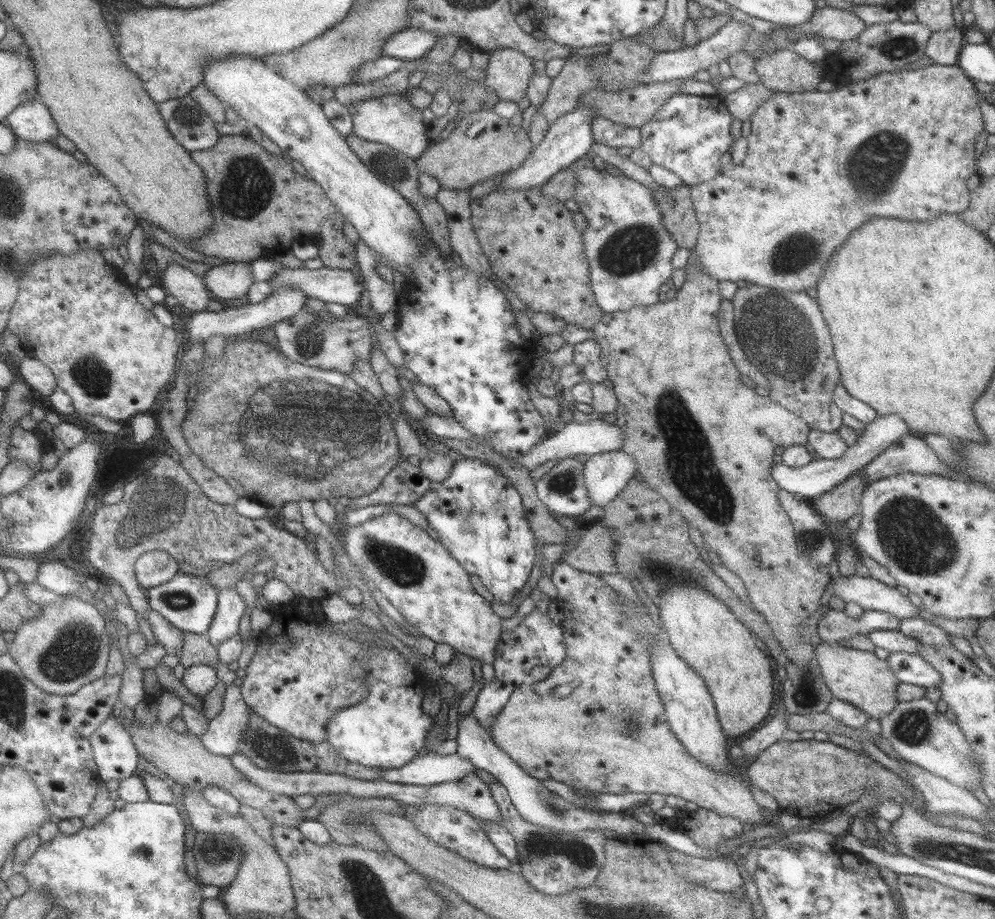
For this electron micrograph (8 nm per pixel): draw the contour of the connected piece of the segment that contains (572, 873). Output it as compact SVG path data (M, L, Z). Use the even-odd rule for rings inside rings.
M493 781L488 787L499 807L499 825L513 836L517 851L517 862L512 865L513 870L523 875L529 885L545 895L559 895L569 894L579 887L587 887L595 882L595 876L603 866L603 836L599 831L562 834L545 831L532 823L525 823L519 817L505 787L499 781Z

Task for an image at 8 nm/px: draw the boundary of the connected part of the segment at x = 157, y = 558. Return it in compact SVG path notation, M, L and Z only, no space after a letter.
M152 548L136 558L134 576L144 590L163 584L178 572L177 561L163 550Z

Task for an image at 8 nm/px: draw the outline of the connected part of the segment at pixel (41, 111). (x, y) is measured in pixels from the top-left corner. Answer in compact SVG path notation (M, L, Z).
M37 93L31 100L15 106L6 119L11 132L29 142L49 142L60 133Z

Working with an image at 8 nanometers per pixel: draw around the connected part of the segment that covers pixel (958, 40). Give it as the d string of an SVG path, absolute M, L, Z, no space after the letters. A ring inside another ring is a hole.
M951 27L946 31L933 32L927 40L924 56L938 65L953 66L957 62L959 50L965 43L959 28Z

